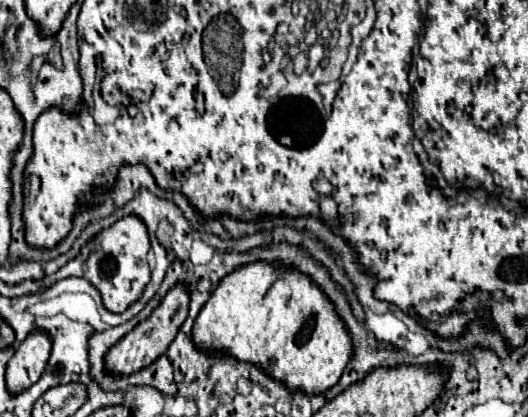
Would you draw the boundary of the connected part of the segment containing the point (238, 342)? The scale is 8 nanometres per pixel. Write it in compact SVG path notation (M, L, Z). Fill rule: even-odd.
M267 263L239 267L221 279L219 287L197 315L193 325L193 343L201 345L201 349L233 353L237 361L249 361L251 365L265 369L265 375L275 381L285 381L289 389L305 389L309 397L313 397L313 393L325 393L337 385L351 357L351 337L323 291L313 285L309 277L293 269L273 269Z

